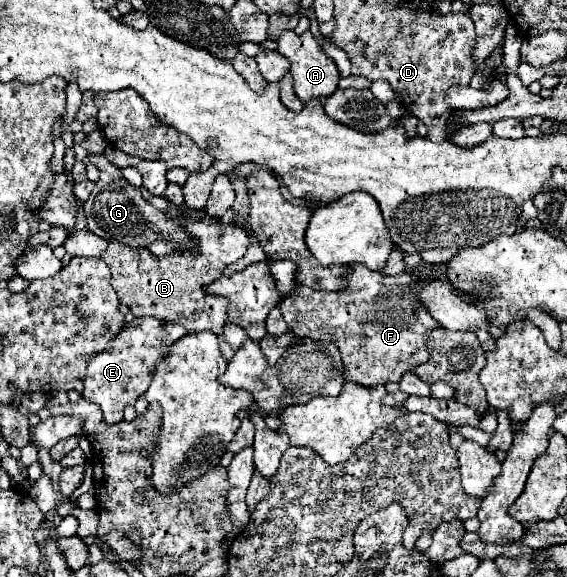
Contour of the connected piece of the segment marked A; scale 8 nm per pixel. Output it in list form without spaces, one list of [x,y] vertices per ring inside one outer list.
[[[283,31],[277,39],[277,45],[279,45],[277,51],[291,61],[291,75],[295,79],[293,87],[295,87],[297,97],[303,103],[317,99],[317,97],[329,97],[337,89],[337,81],[339,81],[337,65],[333,63],[333,59],[325,55],[325,51],[321,49],[321,45],[317,43],[311,31],[305,31],[303,35],[297,35],[295,31]]]

